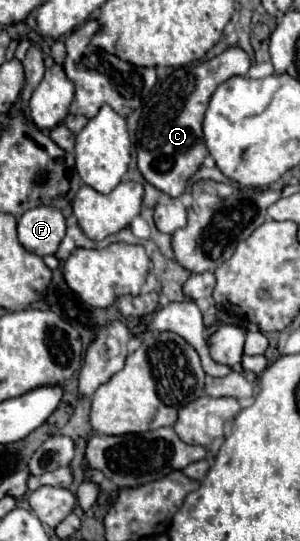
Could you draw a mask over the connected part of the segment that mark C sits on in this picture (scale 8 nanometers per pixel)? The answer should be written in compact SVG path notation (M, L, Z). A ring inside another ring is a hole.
M228 48L220 56L176 68L146 100L136 134L136 158L142 176L162 190L164 194L178 198L184 194L186 184L192 174L198 172L204 158L208 156L202 120L214 90L232 76L246 76L250 68L250 58L240 48Z

